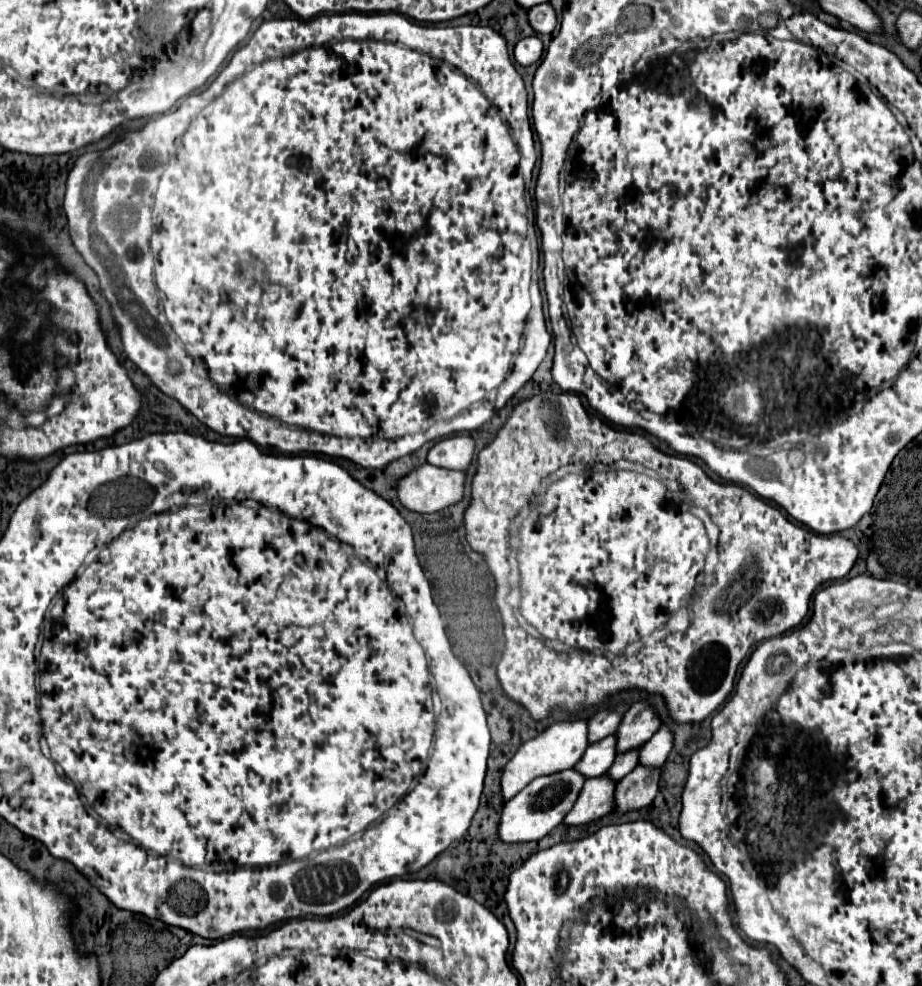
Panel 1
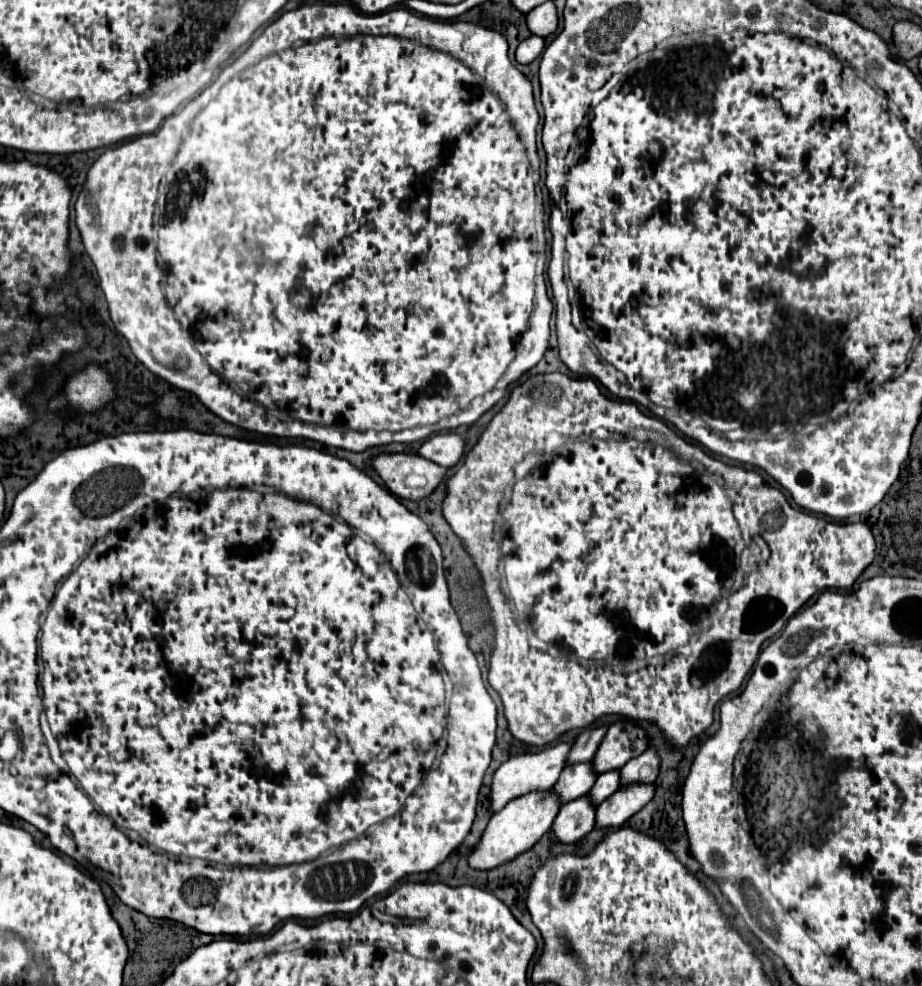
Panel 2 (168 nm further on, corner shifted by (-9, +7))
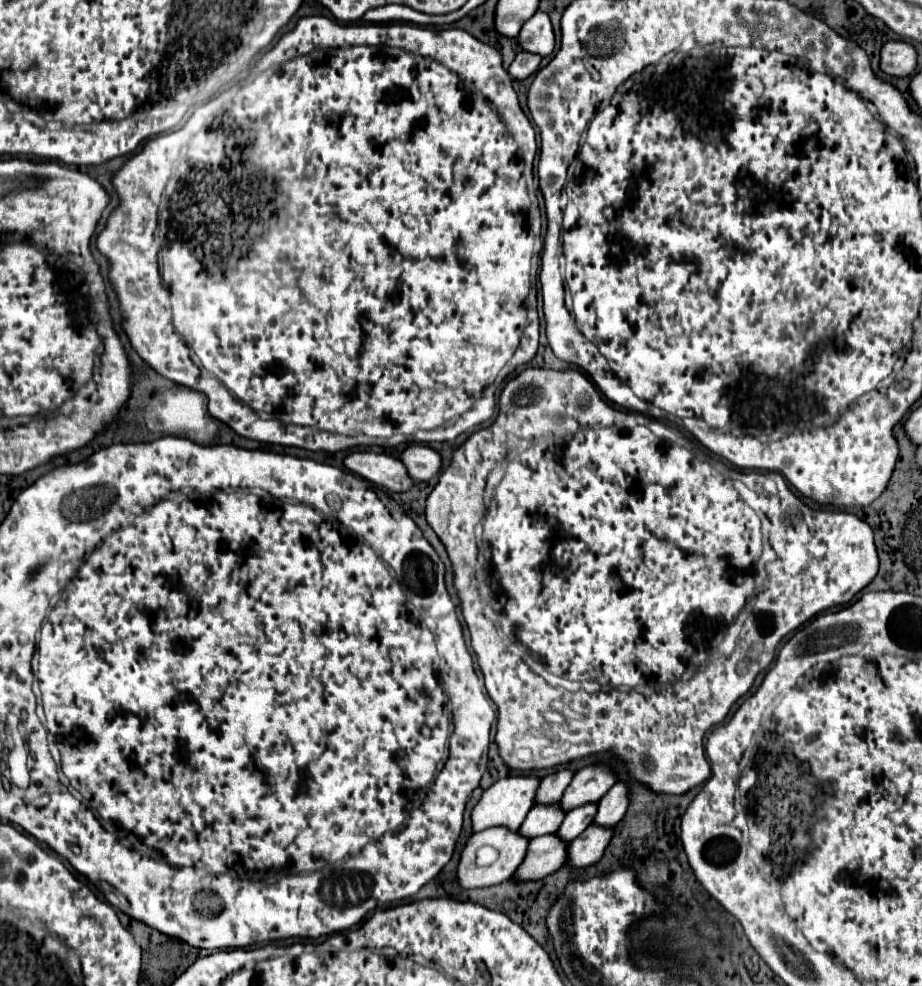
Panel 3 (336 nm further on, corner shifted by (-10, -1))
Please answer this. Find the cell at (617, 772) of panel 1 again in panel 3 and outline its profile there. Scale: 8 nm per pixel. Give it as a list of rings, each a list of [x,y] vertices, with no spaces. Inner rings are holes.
[[[593,803],[593,807],[581,807],[581,809],[571,811],[569,815],[565,815],[565,819],[563,819],[563,823],[557,831],[559,839],[573,841],[575,837],[579,837],[591,825],[589,819],[593,819],[593,811],[597,811],[595,807],[597,807],[597,803]]]

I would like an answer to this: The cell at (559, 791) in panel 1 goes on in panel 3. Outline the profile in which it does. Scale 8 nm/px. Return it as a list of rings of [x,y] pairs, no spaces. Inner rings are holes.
[[[505,827],[501,829],[485,829],[481,833],[473,833],[463,851],[461,851],[461,861],[457,867],[457,879],[461,889],[477,889],[477,887],[491,887],[503,881],[509,881],[513,871],[521,865],[521,859],[525,857],[525,847],[527,847],[527,839],[521,839],[521,835],[505,831]],[[481,847],[491,851],[491,857],[485,859],[485,863],[477,861],[477,851],[481,851]]]

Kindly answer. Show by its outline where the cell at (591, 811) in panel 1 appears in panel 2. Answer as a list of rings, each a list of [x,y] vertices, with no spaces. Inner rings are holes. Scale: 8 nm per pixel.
[[[582,795],[572,803],[564,803],[556,823],[552,825],[552,833],[562,843],[576,843],[586,833],[590,833],[596,825],[596,805],[590,795]]]

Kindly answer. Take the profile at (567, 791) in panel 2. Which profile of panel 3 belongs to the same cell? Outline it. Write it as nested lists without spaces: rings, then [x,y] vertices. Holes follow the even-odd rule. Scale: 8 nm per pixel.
[[[557,803],[553,807],[533,807],[525,817],[525,823],[519,827],[519,835],[533,839],[541,835],[551,835],[561,825],[561,811],[557,811]]]

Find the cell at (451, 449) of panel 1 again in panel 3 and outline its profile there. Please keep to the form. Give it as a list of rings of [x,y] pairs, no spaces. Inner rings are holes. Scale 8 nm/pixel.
[[[409,445],[401,453],[401,463],[407,467],[407,475],[419,483],[429,481],[441,469],[441,455],[427,445]]]

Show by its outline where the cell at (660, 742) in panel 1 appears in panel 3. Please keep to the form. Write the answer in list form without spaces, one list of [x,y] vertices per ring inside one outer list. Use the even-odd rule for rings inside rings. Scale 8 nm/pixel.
[[[617,783],[613,785],[607,795],[597,803],[597,813],[593,817],[593,825],[611,829],[615,827],[625,811],[627,811],[627,803],[629,803],[629,789],[627,783]]]

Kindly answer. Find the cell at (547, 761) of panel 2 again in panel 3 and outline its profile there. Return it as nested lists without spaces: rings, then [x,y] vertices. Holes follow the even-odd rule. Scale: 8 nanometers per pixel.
[[[507,775],[493,783],[471,811],[473,833],[489,827],[507,827],[509,831],[517,831],[517,827],[521,827],[525,815],[533,807],[533,791],[537,791],[537,783],[539,779],[533,775]]]

